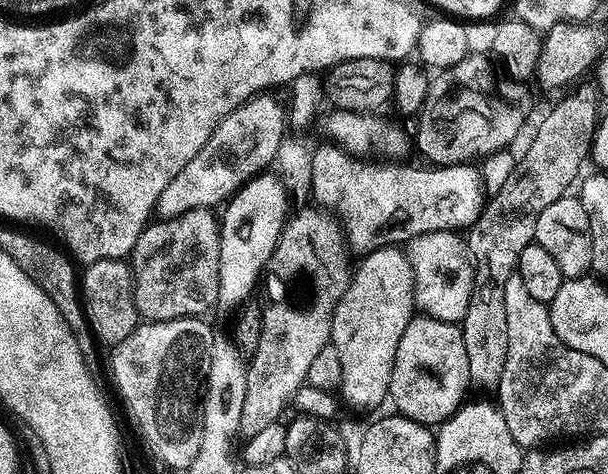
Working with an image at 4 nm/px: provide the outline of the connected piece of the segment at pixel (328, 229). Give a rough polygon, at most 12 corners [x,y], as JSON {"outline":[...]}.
{"outline":[[333,212],[287,220],[262,279],[241,436],[281,422],[354,259]]}

